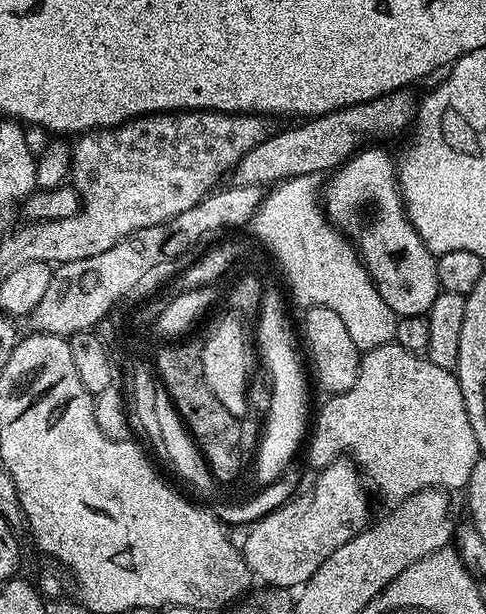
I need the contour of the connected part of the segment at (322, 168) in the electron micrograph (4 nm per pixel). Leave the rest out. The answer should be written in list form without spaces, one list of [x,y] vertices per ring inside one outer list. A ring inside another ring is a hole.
[[[406,88],[385,93],[371,101],[346,105],[320,117],[309,117],[291,123],[280,133],[272,132],[253,151],[245,151],[230,174],[231,185],[261,185],[274,187],[288,177],[301,175],[323,175],[337,169],[352,153],[364,144],[366,137],[379,137],[382,133],[393,133],[413,117],[413,101]]]

